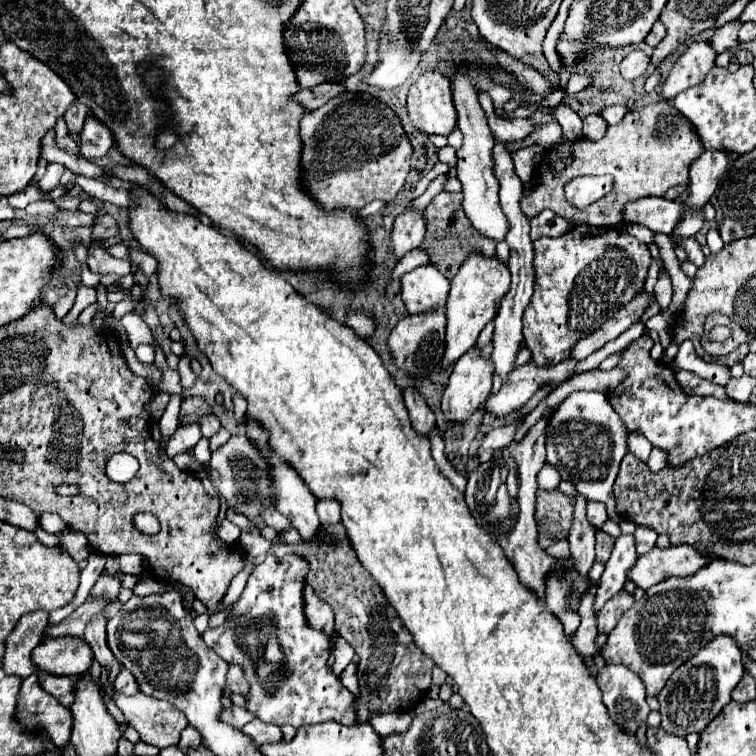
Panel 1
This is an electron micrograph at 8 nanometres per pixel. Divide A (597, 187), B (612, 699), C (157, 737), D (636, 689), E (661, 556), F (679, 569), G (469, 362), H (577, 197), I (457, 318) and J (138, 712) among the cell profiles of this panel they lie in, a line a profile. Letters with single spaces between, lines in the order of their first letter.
A H
B D
C J
E F
G
I

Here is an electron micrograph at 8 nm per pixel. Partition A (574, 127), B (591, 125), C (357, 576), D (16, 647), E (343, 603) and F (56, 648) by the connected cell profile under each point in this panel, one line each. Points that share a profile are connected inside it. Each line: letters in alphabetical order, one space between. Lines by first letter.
A
B
C E
D
F

